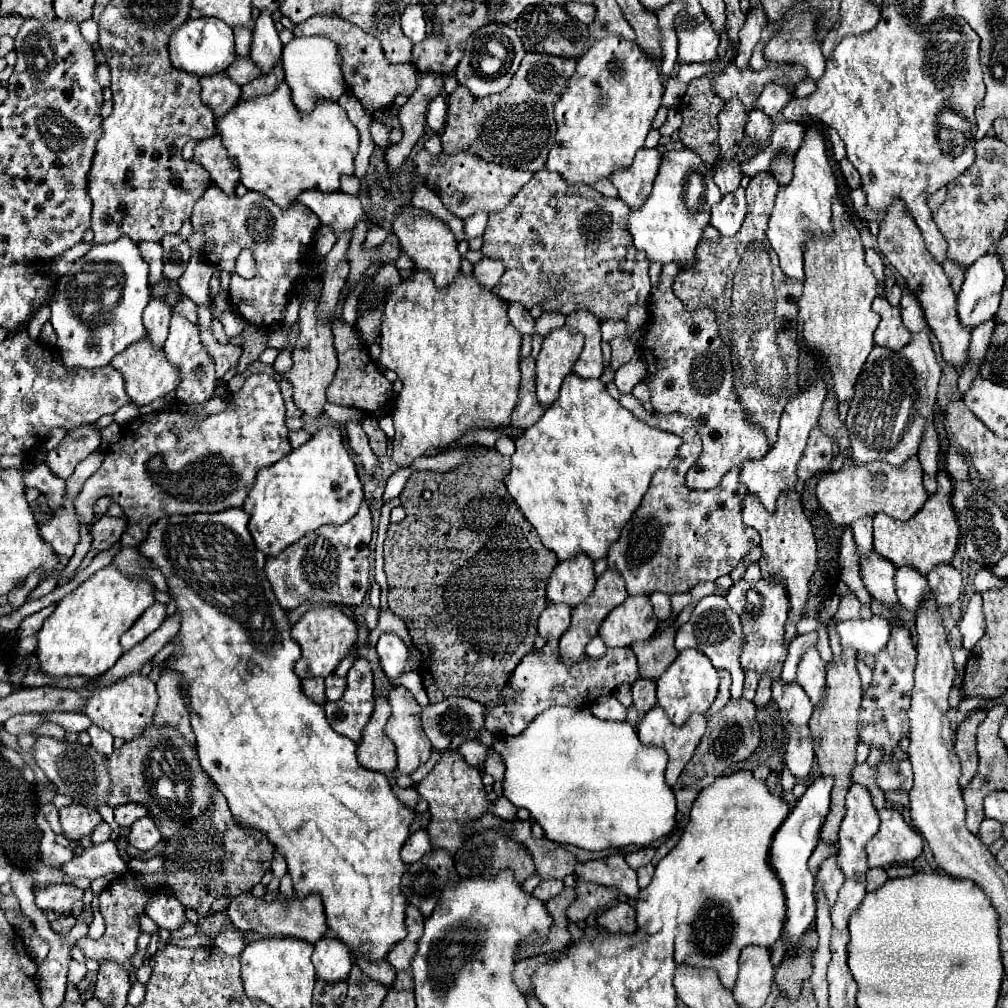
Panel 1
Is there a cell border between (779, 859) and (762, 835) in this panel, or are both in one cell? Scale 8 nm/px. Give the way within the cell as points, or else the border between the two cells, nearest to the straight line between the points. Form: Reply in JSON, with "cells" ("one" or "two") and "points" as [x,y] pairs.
{"cells":"two","points":[[783,935],[782,930],[786,915],[785,898],[780,880],[778,880],[776,873],[770,866],[769,851],[774,834],[790,813],[791,807]]}

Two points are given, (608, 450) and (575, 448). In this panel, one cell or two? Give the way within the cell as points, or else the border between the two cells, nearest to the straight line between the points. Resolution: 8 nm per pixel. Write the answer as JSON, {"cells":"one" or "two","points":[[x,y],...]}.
{"cells":"one","points":[[593,442]]}

